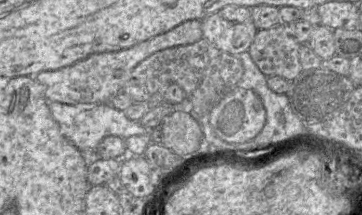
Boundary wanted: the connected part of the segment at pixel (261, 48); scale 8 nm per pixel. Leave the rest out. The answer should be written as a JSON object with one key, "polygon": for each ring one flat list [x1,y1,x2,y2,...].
{"polygon":[[281,23,270,29,258,30,248,53,265,76,280,76,292,81,302,71,299,45]]}

